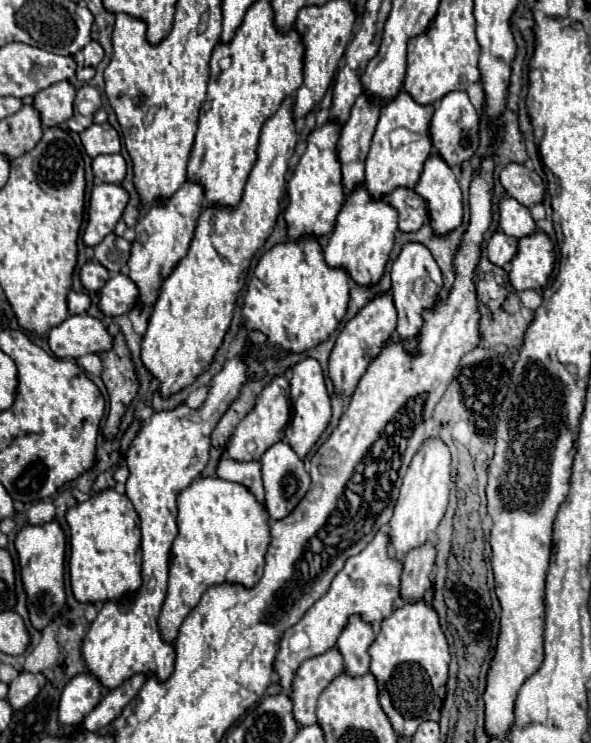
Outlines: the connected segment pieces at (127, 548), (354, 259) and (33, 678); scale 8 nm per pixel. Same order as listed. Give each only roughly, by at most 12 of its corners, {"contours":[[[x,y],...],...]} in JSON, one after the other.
{"contours":[[[114,488],[66,512],[78,602],[140,576],[138,514]],[[358,184],[324,258],[356,284],[382,278],[398,212]],[[20,672],[8,688],[14,710],[24,708],[46,684],[42,674]]]}

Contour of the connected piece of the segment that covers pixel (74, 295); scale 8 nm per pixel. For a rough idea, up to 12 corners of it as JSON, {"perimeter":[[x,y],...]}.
{"perimeter":[[68,292],[70,314],[86,314],[90,298],[80,292]]}

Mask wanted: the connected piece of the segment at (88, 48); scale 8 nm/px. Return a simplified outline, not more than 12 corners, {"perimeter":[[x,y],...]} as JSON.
{"perimeter":[[92,40],[72,58],[78,66],[98,66],[102,46]]}

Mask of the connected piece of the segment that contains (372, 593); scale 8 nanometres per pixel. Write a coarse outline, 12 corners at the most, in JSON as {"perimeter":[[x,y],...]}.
{"perimeter":[[380,530],[284,632],[284,692],[306,658],[336,644],[352,614],[382,622],[402,562]]}

